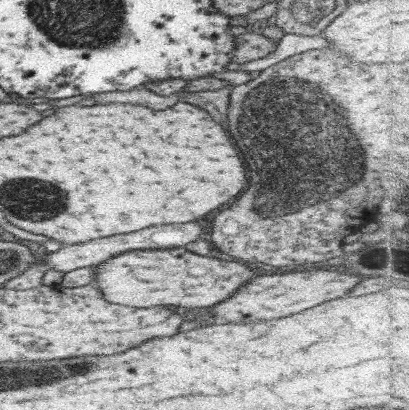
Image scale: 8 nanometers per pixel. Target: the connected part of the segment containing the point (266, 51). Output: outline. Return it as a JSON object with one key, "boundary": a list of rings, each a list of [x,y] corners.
{"boundary":[[[251,32],[233,37],[235,49],[231,61],[235,63],[247,63],[254,59],[262,59],[275,51],[276,43],[264,37],[261,33]]]}

